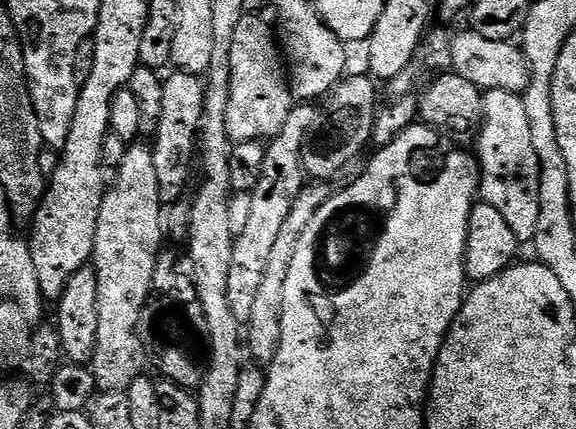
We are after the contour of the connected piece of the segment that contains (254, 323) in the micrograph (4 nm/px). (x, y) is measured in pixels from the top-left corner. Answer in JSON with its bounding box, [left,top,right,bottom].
[246,183,333,366]

